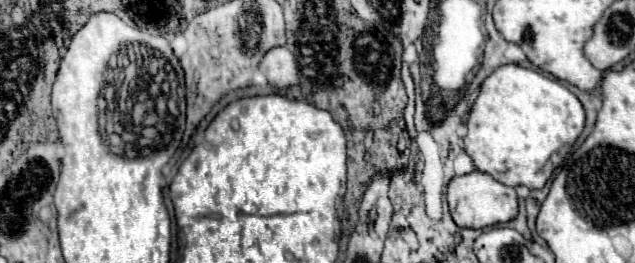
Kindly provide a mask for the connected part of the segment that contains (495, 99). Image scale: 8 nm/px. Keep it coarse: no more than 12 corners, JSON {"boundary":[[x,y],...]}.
{"boundary":[[498,67],[464,149],[504,185],[542,189],[584,129],[580,99]]}

